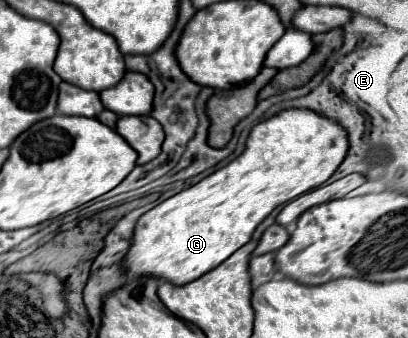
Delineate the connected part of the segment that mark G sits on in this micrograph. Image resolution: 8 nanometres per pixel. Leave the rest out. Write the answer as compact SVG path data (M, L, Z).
M287 109L255 125L247 139L245 151L235 161L201 179L197 185L191 185L189 189L165 199L139 217L133 237L129 239L129 251L123 259L123 271L135 279L157 277L159 281L171 285L187 285L189 281L199 279L243 247L251 239L255 227L275 207L321 187L345 159L347 147L349 143L345 141L345 129L341 129L341 125L333 125L333 121L325 121L325 117L317 117L317 113L309 113L309 109Z

